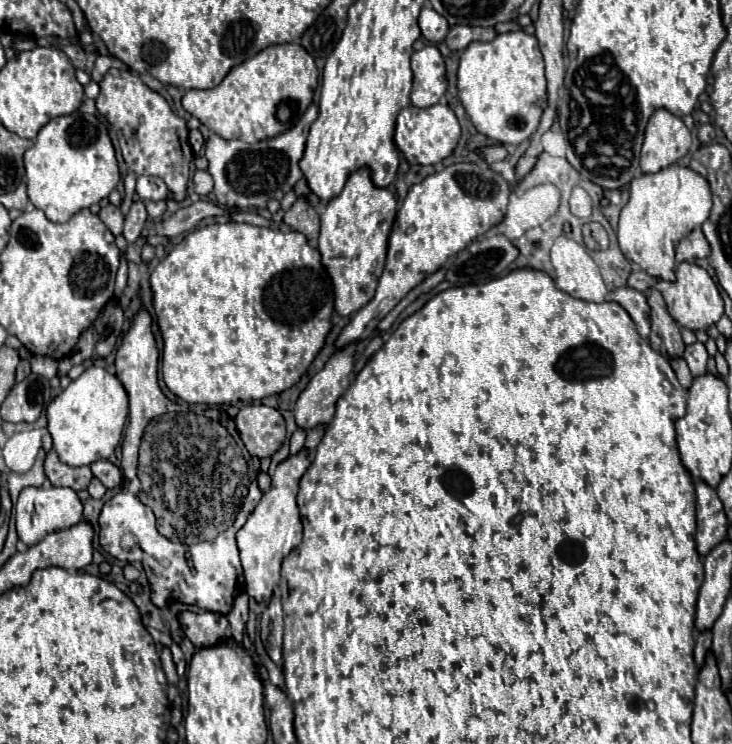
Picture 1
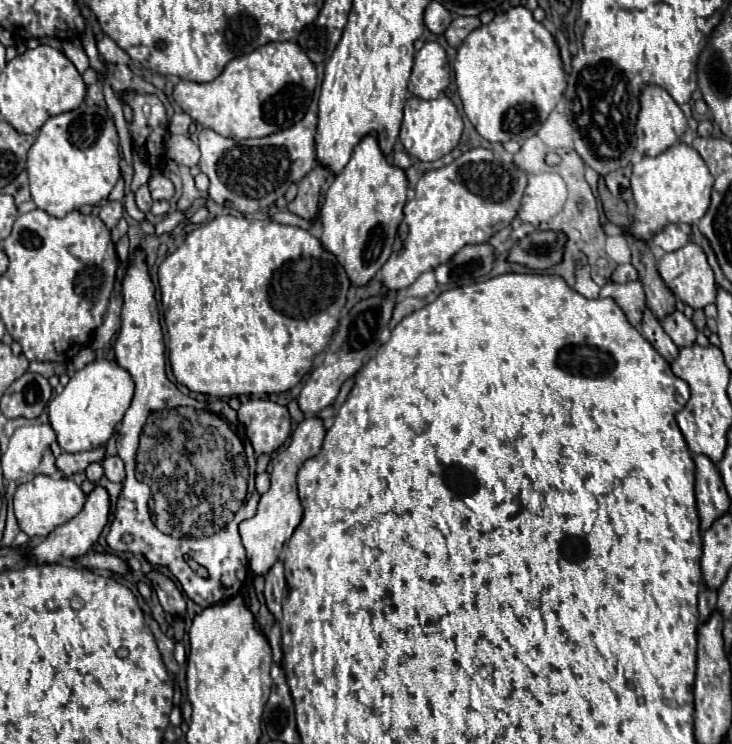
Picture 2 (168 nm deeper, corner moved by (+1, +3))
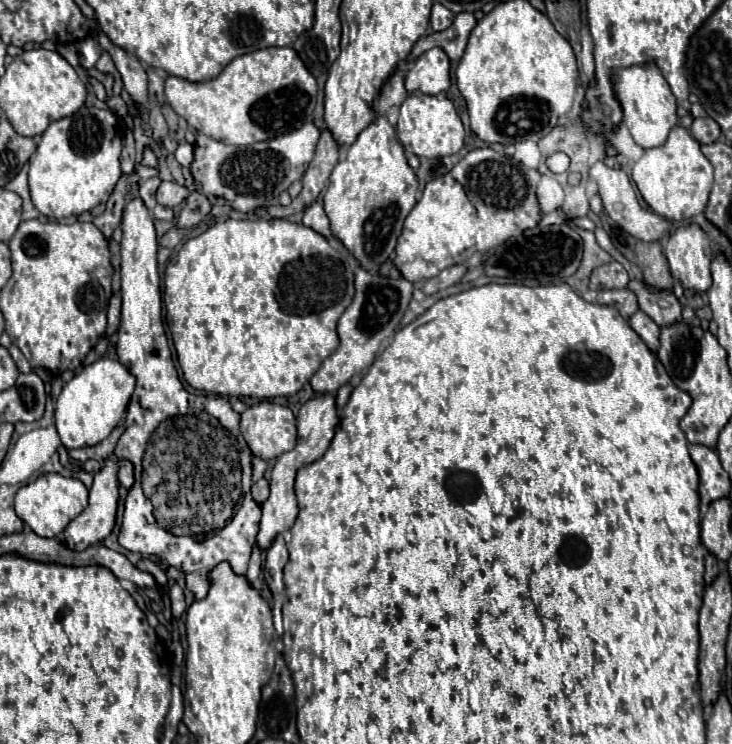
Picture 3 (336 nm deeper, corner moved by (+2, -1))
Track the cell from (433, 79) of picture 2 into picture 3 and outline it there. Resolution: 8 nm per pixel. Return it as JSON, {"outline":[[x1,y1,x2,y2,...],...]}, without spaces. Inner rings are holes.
{"outline":[[433,47,419,55,413,63,413,69,405,77,405,89,409,95,439,95,447,91,449,85,449,57,439,47]]}

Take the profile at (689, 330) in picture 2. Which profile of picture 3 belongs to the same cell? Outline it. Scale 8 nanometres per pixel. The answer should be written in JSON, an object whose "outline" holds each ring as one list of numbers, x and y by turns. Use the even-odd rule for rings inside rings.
{"outline":[[633,279,629,289,637,293,639,309,645,311,659,327,669,327,671,323,681,321,681,305,673,293,653,291,641,279]]}

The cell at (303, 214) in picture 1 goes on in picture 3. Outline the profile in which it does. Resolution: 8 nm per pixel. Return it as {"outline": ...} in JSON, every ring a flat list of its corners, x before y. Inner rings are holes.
{"outline":[[323,131,317,143,317,151,315,151,315,159,309,163,309,169,303,175,303,191,291,201,289,211,291,213,299,213,303,209,307,209,323,191,323,187,327,185,327,179,335,167,339,159,339,147,333,139,333,135,329,131]]}

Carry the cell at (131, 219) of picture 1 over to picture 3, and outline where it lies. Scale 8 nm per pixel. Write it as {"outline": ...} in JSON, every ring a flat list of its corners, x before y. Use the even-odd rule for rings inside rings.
{"outline":[[151,177,151,179,143,181,141,187,139,187,139,199,143,201,143,205,145,205,149,211,157,205,157,203,155,203,155,193,157,193,159,183,161,183,159,177]]}

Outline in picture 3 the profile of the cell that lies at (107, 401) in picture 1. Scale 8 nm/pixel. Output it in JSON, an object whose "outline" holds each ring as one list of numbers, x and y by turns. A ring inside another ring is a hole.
{"outline":[[99,359,75,375,55,403,55,427,65,449,83,449,101,443,121,423,133,389,135,377,113,359]]}

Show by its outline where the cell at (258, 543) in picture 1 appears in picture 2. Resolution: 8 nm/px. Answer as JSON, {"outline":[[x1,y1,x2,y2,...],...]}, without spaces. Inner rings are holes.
{"outline":[[306,417,298,423,298,427,292,433,290,445,286,449,278,451,276,457,272,459,272,473,270,473,272,485,260,497,256,515,252,519,246,519,240,523,240,537,242,537,244,549,248,553,250,569,256,575,264,575,278,561,282,545,288,543,288,539,292,537,294,529,298,527,298,523,302,519,302,505,300,505,298,489,296,489,296,473,306,459,316,457,320,453,324,435,326,435,326,427,320,417]]}

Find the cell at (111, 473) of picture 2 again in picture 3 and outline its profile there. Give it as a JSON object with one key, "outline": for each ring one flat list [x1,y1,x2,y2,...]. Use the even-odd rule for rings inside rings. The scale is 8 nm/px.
{"outline":[[125,459,119,461,119,473,117,473,117,477,119,477,119,483,125,489,131,489,131,485,133,485,133,465,131,465,131,461,125,461]]}

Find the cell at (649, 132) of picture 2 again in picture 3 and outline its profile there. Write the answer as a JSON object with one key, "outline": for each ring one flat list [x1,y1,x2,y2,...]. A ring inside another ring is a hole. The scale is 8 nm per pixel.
{"outline":[[633,65,627,69,619,69,615,73,615,93,623,107,623,123,631,131,635,143,643,149,659,147,659,143,667,139,667,131,671,131,675,123,679,123,675,97,655,65]]}

